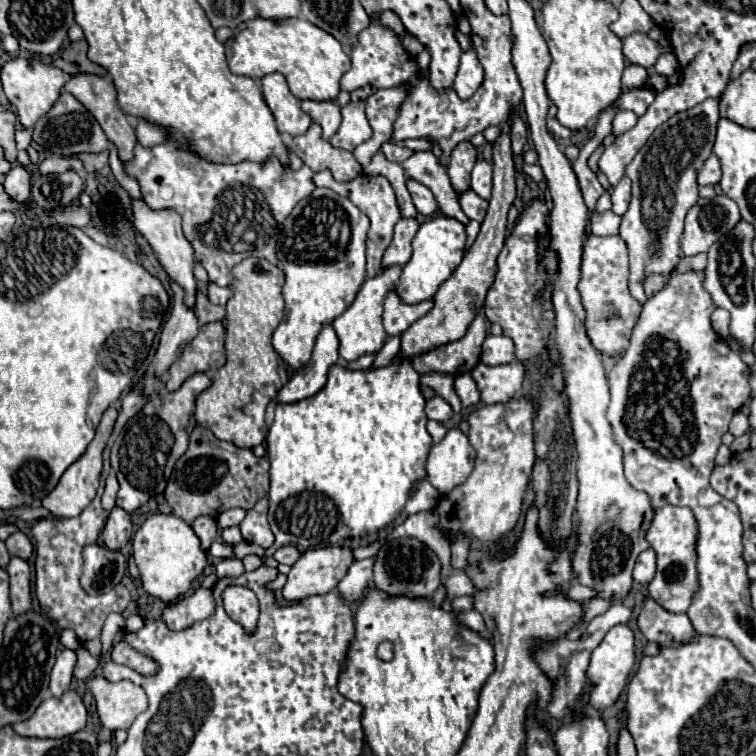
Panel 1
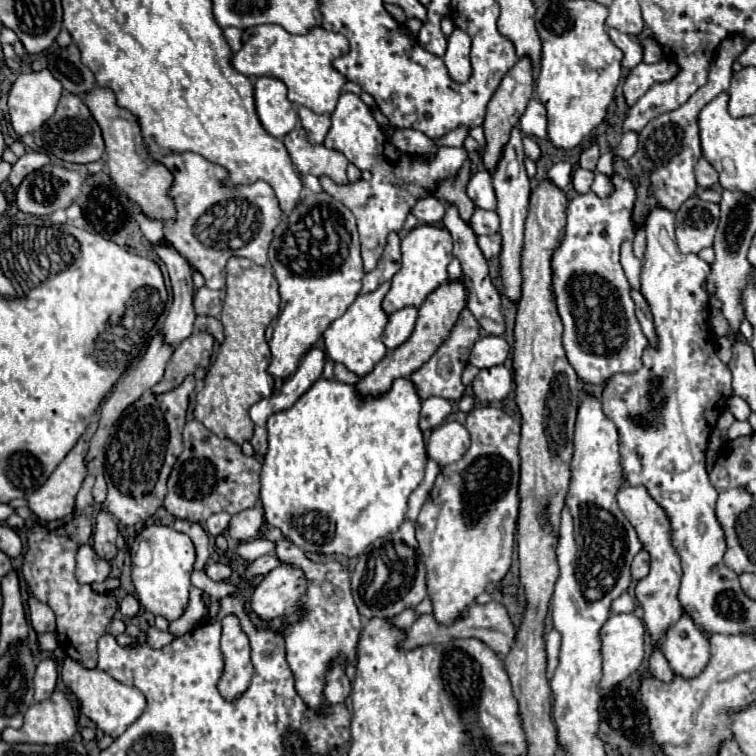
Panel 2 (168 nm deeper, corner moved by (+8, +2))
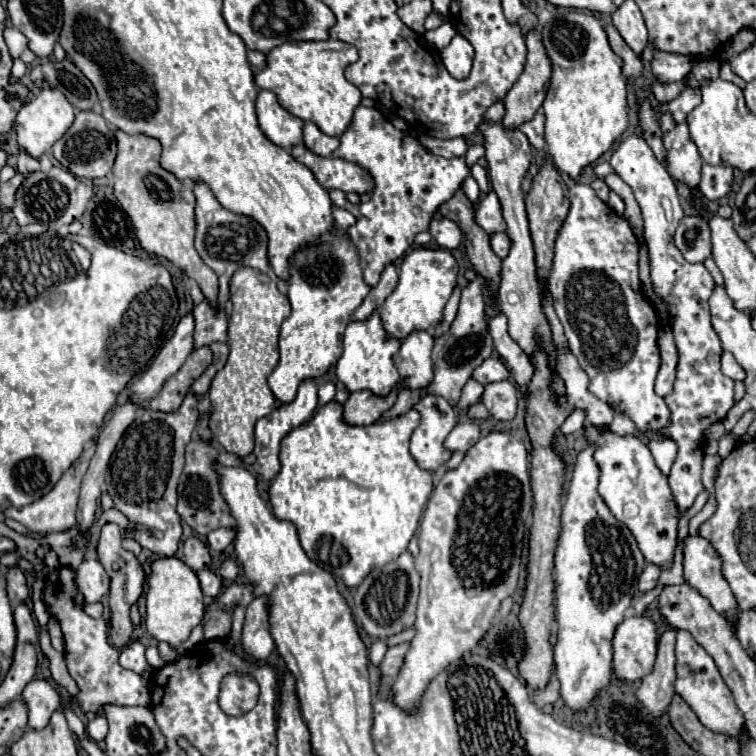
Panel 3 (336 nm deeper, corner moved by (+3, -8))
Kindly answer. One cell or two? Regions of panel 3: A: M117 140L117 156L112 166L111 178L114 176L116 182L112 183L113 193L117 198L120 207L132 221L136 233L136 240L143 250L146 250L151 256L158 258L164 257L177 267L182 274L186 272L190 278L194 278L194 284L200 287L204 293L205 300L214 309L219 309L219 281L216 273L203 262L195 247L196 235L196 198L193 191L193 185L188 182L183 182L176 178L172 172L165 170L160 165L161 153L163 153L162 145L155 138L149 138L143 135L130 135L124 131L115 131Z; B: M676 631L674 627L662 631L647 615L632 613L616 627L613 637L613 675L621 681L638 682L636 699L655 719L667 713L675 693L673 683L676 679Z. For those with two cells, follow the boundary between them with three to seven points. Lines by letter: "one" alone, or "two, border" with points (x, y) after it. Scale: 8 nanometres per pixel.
A: one
B: two, border (661, 630), (652, 670), (638, 682)

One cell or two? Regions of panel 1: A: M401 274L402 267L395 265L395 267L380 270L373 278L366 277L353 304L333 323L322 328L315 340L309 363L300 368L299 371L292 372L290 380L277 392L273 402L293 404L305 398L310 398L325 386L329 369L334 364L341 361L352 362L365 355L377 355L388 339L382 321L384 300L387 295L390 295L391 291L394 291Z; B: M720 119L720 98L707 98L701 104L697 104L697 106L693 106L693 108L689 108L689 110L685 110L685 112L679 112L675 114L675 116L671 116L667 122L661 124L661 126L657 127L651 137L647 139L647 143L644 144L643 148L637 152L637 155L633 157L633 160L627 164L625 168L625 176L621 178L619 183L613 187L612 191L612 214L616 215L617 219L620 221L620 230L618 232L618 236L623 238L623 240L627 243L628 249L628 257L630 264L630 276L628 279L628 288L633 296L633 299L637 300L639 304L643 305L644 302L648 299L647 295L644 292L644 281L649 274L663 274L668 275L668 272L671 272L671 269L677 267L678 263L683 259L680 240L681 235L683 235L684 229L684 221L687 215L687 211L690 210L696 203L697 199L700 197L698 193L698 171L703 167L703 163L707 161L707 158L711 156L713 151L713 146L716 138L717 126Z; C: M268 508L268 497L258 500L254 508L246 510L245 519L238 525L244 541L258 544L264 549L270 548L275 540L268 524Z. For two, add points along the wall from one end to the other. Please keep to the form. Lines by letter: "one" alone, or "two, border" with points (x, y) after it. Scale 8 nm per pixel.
A: two, border (330, 325), (338, 340), (337, 351), (341, 360)
B: two, border (625, 176), (631, 183), (631, 197), (626, 211), (618, 218)
C: one

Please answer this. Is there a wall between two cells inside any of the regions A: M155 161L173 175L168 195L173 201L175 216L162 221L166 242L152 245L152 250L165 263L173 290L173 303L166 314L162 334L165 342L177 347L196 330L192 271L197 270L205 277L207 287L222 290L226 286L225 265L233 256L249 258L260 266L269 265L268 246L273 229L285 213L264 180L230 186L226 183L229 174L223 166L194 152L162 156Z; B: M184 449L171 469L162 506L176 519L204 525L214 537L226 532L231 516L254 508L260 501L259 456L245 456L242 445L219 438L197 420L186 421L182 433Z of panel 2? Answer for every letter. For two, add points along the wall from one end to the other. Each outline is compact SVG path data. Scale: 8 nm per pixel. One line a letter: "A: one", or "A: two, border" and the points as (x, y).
A: two, border (166, 242), (180, 255), (193, 269)
B: two, border (232, 514), (224, 510), (216, 511), (204, 524)

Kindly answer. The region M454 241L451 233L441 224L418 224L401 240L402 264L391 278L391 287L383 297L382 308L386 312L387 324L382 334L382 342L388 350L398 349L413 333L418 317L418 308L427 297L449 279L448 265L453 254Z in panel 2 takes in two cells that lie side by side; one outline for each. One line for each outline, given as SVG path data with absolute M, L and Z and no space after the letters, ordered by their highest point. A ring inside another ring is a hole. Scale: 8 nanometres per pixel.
M418 224L410 232L403 234L401 240L402 264L397 273L391 278L391 287L383 297L382 308L386 314L395 313L406 306L418 309L438 289L439 285L449 279L448 265L453 254L454 241L451 233L441 224Z
M406 306L402 310L388 314L382 334L382 342L388 350L398 349L411 336L417 317L418 309L414 306Z

